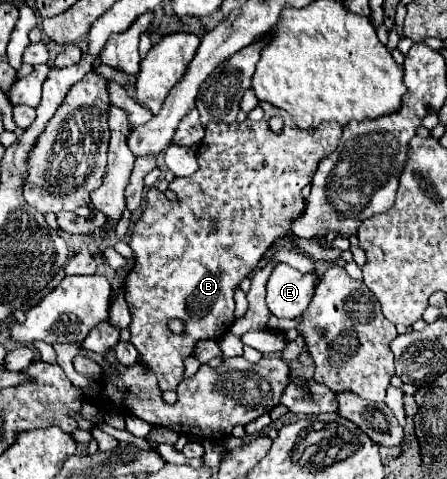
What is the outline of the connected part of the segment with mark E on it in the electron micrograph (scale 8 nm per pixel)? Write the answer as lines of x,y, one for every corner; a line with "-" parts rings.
278,263
268,279
268,309
272,315
282,319
300,317
310,305
316,289
318,273
300,273
298,269

